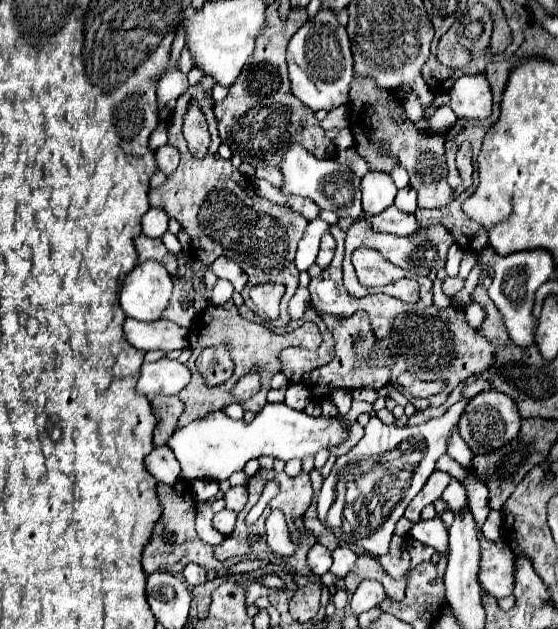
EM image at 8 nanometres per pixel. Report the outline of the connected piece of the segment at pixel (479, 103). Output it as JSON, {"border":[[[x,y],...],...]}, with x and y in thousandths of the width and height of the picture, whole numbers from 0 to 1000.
{"border":[[[866,118],[826,121],[805,143],[805,169],[823,188],[866,191],[880,184],[880,146]]]}

